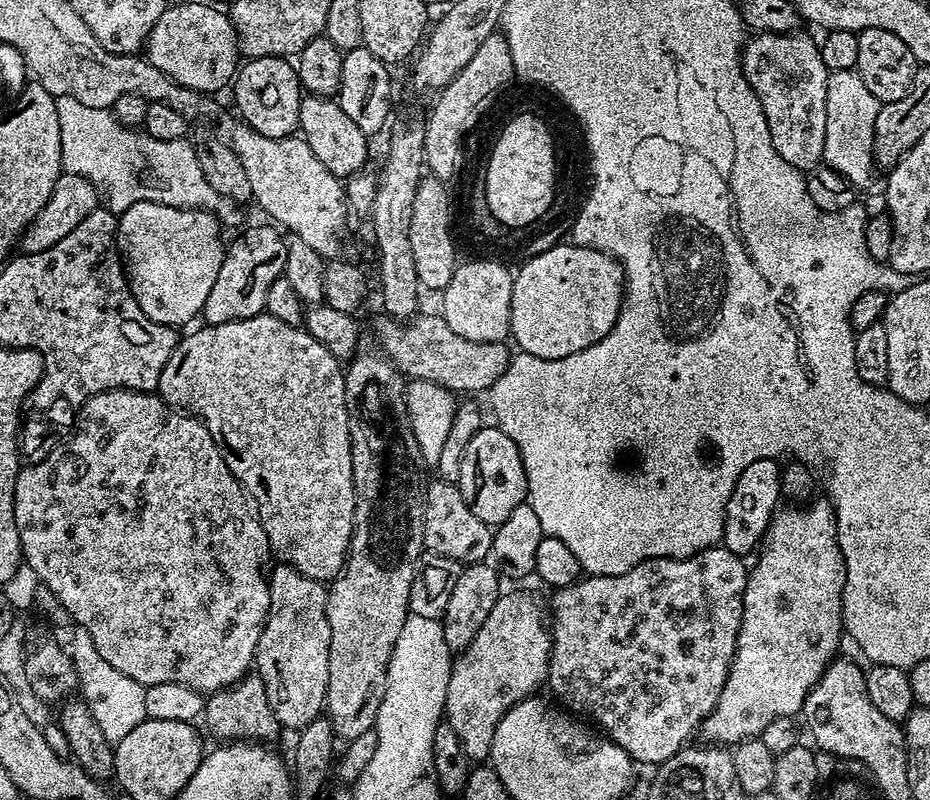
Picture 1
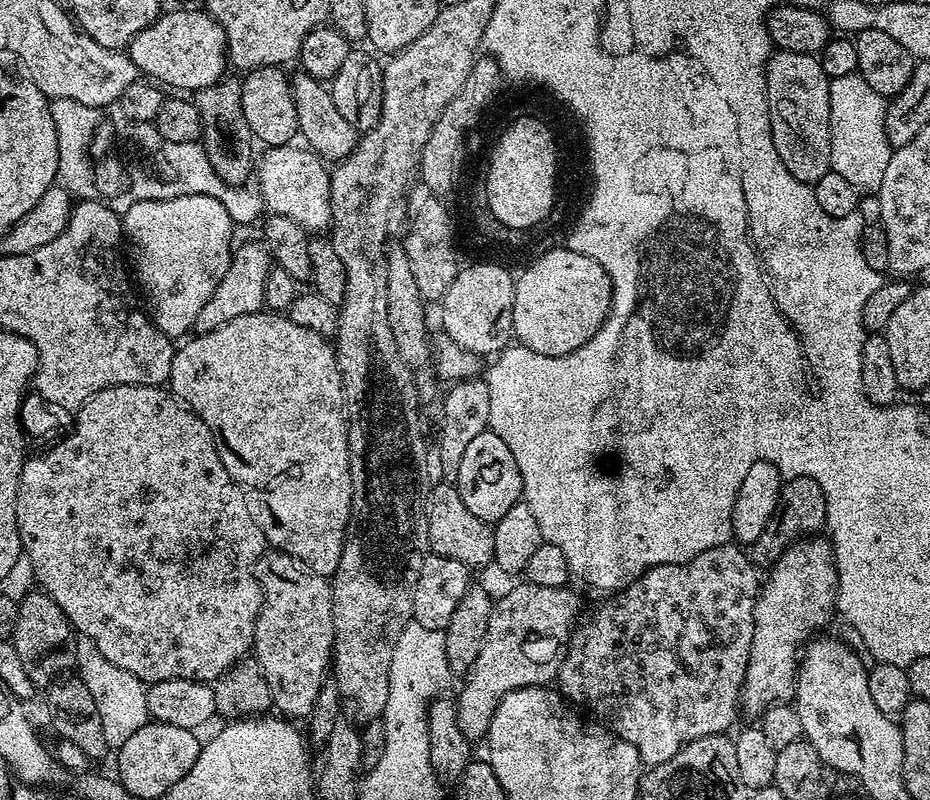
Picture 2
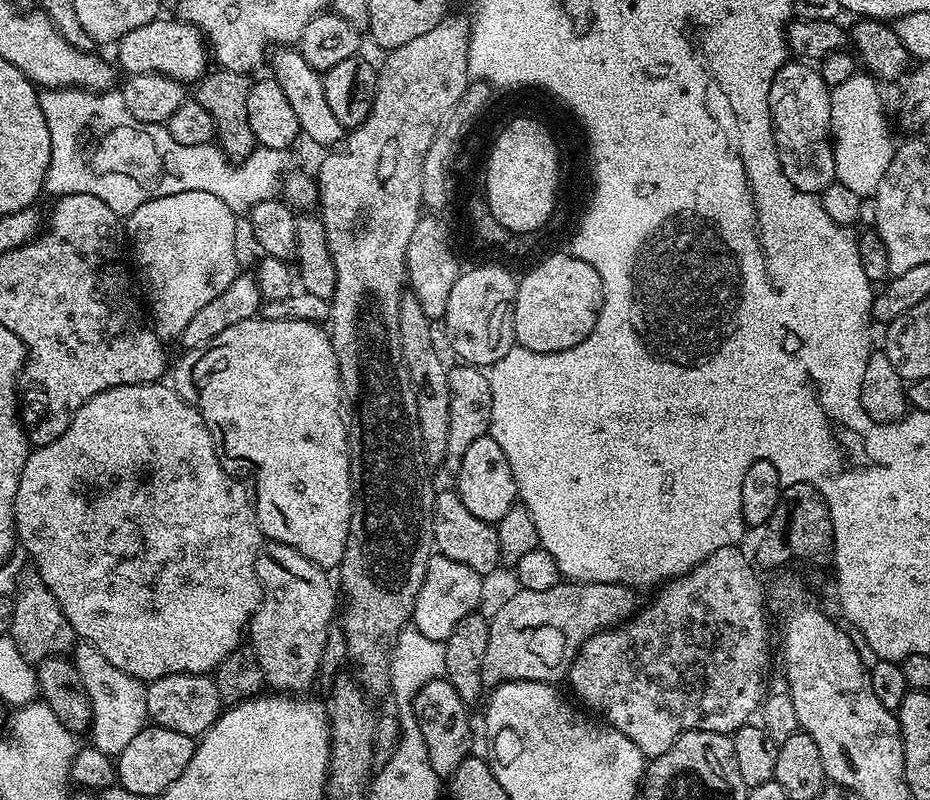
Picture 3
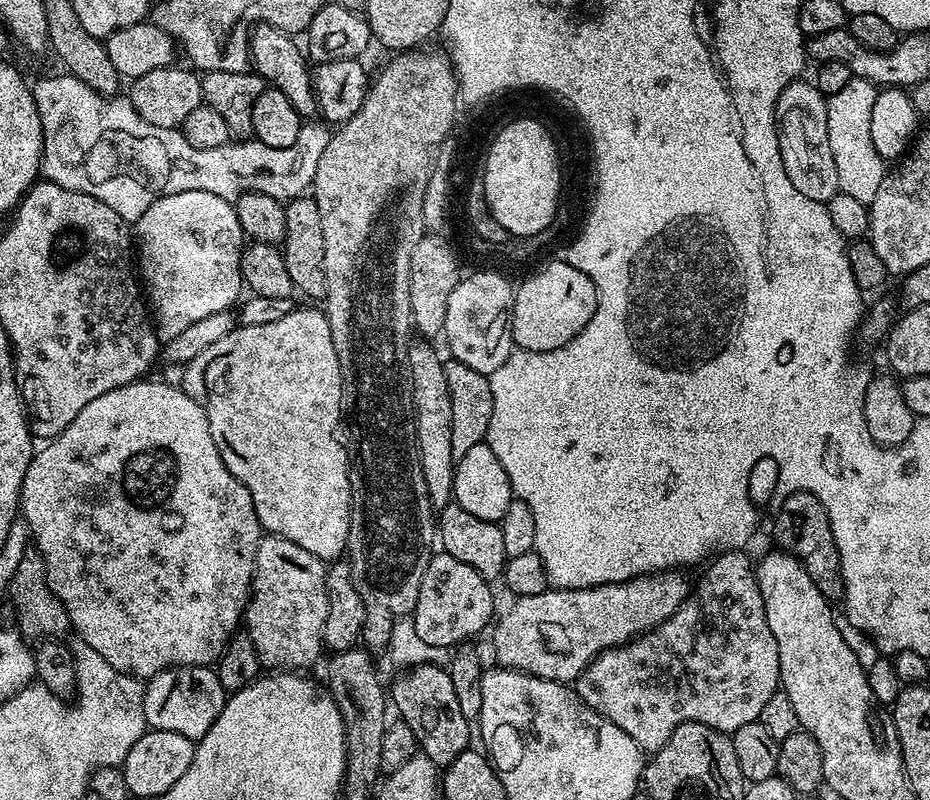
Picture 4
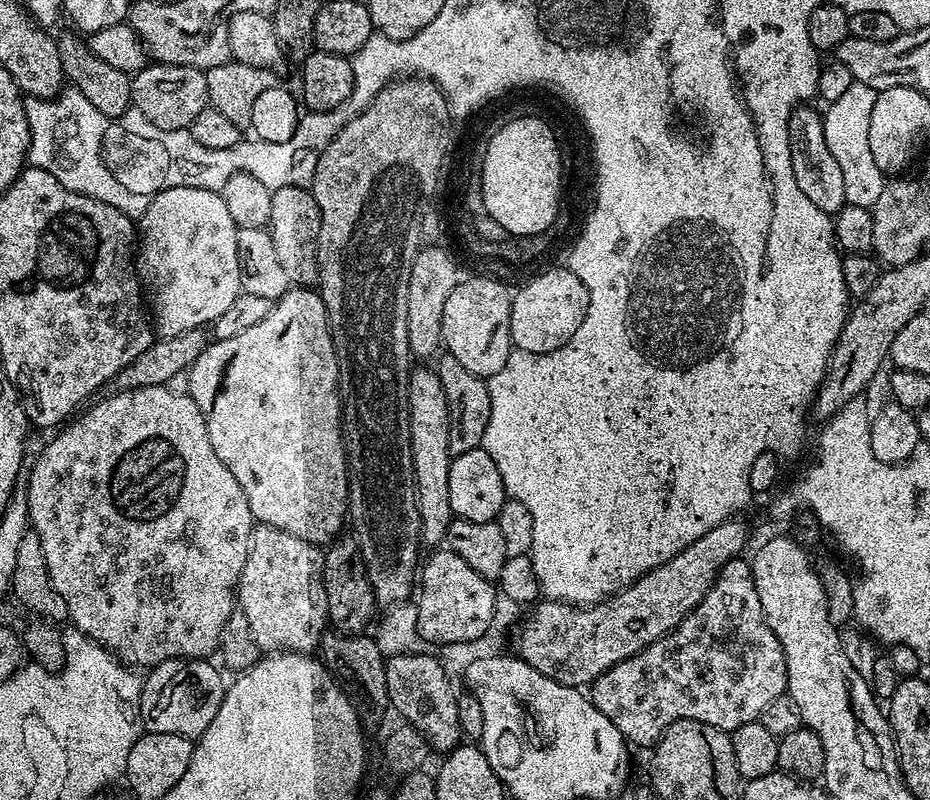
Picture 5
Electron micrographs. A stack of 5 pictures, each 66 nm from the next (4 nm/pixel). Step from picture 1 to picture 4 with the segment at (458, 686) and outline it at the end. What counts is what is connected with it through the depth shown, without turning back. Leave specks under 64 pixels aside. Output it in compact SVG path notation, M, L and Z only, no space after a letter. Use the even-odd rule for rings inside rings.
M669 570L650 576L639 576L621 584L599 584L593 588L549 587L542 594L530 594L513 599L508 613L495 621L492 632L492 652L501 668L513 668L538 678L556 680L559 684L575 682L588 669L588 663L611 648L621 648L652 628L657 628L689 599L688 580L680 570Z

